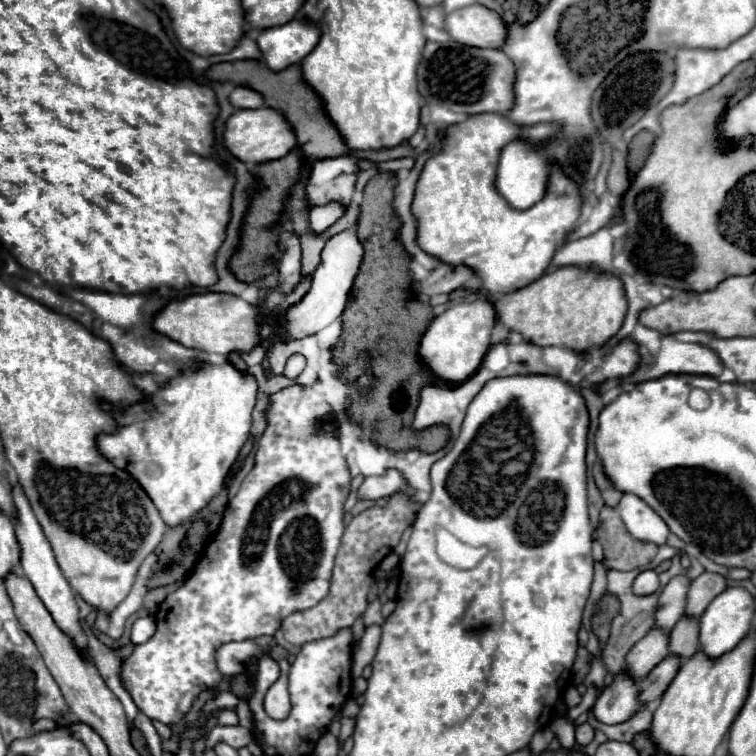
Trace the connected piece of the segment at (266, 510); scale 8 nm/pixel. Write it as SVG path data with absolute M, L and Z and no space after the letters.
M292 384L292 386L288 386L288 388L284 388L284 390L280 390L280 392L270 396L270 406L268 406L268 410L264 414L266 414L268 426L266 426L262 438L258 440L258 450L256 450L256 456L254 456L252 472L244 478L244 482L242 482L240 490L236 492L236 496L228 502L224 518L220 522L220 528L208 540L206 548L198 554L198 560L196 560L192 572L188 574L188 578L184 580L184 584L178 590L174 590L172 594L168 594L166 600L158 606L156 616L154 616L156 624L158 624L156 634L148 642L134 646L132 654L126 656L122 660L122 666L120 666L122 686L128 690L128 694L134 700L134 704L138 706L138 710L144 712L148 718L158 720L158 722L162 722L166 726L174 726L174 724L182 722L182 718L190 712L190 708L192 708L194 700L198 698L198 694L204 688L216 688L224 680L224 676L220 674L220 670L216 666L216 650L222 644L252 640L252 638L258 638L258 636L274 636L286 616L316 606L328 594L328 588L330 588L334 556L338 552L340 538L342 538L342 532L346 528L344 526L344 502L346 502L346 498L350 494L350 480L352 480L348 464L346 464L346 460L344 460L344 456L340 452L338 426L336 426L334 420L328 420L328 416L332 414L332 406L326 402L324 394L316 392L316 388L302 386L302 384Z

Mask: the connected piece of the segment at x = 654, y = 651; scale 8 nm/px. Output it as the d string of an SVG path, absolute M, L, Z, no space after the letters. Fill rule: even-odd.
M652 628L636 646L628 652L624 668L630 670L634 680L642 680L648 672L668 656L668 638L670 634L662 628Z

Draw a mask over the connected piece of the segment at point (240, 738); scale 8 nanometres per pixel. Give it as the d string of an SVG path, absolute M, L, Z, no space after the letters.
M216 726L210 734L208 734L208 746L218 744L218 740L224 740L226 744L230 744L232 748L242 748L248 746L248 742L254 738L254 734L248 728L242 726Z

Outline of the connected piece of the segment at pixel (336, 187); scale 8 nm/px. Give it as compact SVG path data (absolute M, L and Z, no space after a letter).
M332 158L332 162L316 162L306 186L308 202L312 206L328 204L332 200L350 204L356 174L356 158Z

